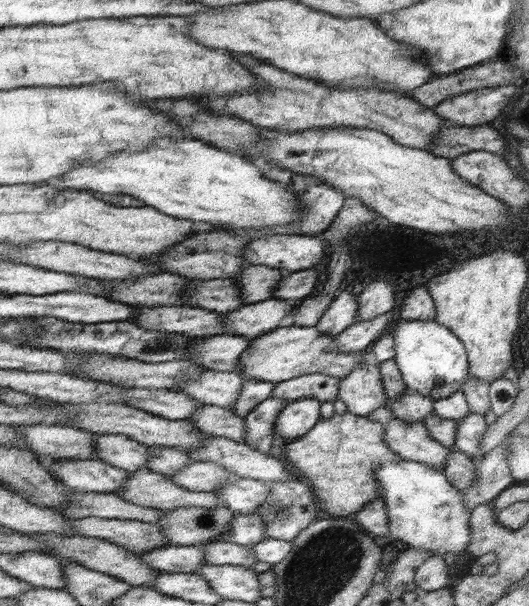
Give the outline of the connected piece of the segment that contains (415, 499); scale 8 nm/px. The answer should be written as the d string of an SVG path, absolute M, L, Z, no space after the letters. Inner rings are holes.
M401 459L397 463L377 467L373 474L387 509L389 535L407 543L408 547L429 551L431 556L442 557L445 553L453 553L457 557L467 555L472 539L470 511L466 509L464 496L445 479L442 470L433 465Z

